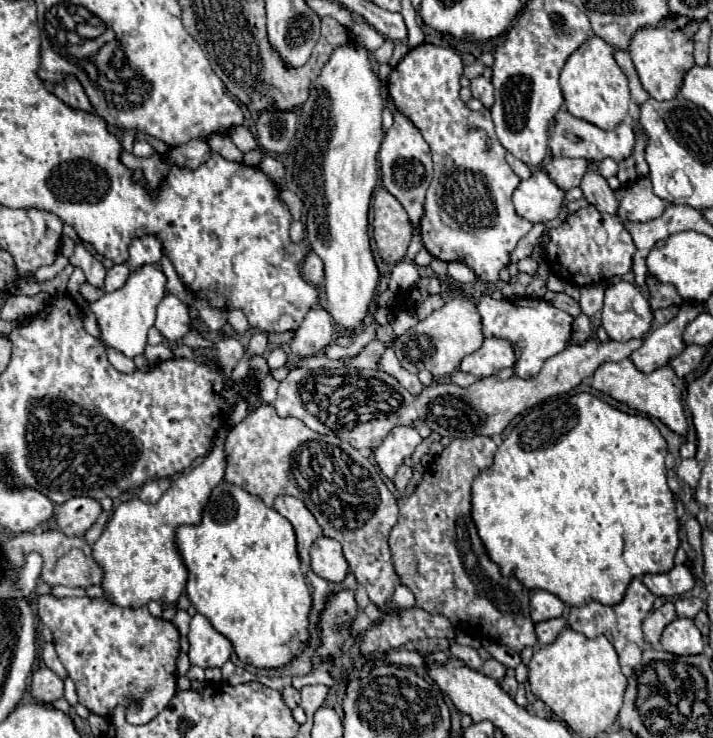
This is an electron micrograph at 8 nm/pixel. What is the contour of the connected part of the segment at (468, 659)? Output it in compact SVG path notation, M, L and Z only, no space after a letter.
M453 643L451 645L451 655L453 657L457 657L457 659L461 659L467 667L471 667L471 669L481 669L483 667L483 659L481 659L481 655L477 653L477 649L473 649L473 647L465 647L465 645L459 645L459 643Z

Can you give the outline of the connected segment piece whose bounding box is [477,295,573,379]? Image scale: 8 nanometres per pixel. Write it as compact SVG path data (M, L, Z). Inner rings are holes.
M483 295L477 309L483 319L485 337L503 337L503 339L509 339L513 345L521 347L521 359L515 363L517 377L523 377L523 379L535 377L549 357L555 357L569 345L573 317L553 307L553 303L545 299L539 299L539 297L493 299L491 295Z

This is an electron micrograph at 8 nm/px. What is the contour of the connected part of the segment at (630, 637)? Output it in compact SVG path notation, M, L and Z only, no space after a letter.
M635 577L629 583L627 593L625 593L625 597L623 597L621 603L607 607L607 605L601 605L597 601L591 601L585 607L571 607L569 609L569 615L567 615L567 621L569 621L569 627L571 629L583 633L589 639L595 639L599 635L605 635L615 649L621 649L621 647L625 647L631 641L637 643L637 645L643 645L645 641L643 641L641 623L643 623L645 615L653 609L653 603L655 603L655 595L643 585L641 577Z

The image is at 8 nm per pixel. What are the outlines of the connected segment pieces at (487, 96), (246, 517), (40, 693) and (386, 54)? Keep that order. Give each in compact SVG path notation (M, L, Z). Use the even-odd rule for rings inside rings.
M477 77L471 81L471 91L473 91L473 97L485 105L485 109L491 109L491 101L495 101L491 81L487 81L485 77Z
M223 481L213 489L201 525L177 527L177 549L189 571L189 581L185 587L187 597L197 611L233 643L235 653L243 663L257 669L277 669L287 667L305 651L311 639L309 611L313 607L313 599L301 571L295 531L291 523L275 509L265 507L261 499L249 495L241 487Z
M41 667L31 677L31 695L41 703L53 703L63 697L63 681L47 667Z
M385 39L383 47L379 47L379 49L375 49L375 51L369 51L371 61L387 63L387 61L389 61L389 57L391 57L391 53L393 53L393 47L395 47L395 43L393 43L393 41L389 41L389 39Z

